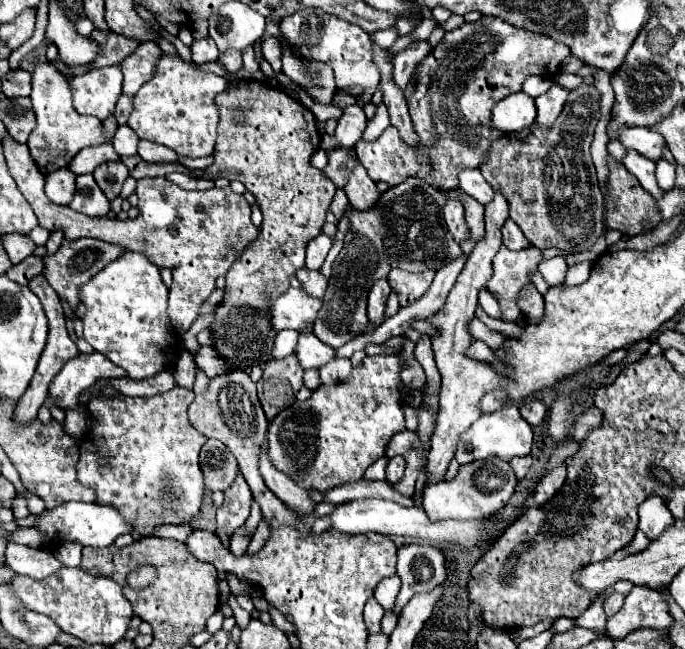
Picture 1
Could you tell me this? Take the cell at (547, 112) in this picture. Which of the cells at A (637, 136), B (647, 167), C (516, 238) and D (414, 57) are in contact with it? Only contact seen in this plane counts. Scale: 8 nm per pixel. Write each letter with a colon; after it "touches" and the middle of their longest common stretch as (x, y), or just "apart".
A: apart
B: apart
C: apart
D: apart

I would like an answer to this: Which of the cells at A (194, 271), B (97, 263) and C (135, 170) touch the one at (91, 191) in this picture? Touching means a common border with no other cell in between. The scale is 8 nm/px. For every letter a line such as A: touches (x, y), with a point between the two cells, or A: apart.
A: touches (85, 214)
B: apart
C: apart

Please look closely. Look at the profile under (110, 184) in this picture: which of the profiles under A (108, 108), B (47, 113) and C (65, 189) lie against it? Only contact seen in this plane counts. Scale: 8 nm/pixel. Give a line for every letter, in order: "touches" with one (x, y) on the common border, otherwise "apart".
A: apart
B: apart
C: apart

